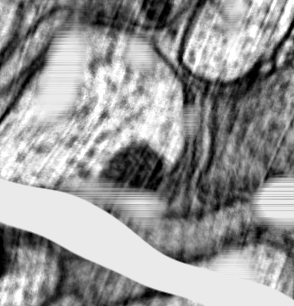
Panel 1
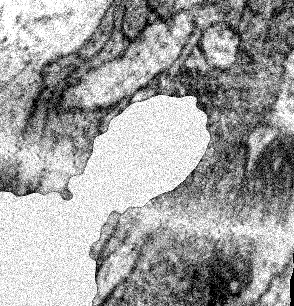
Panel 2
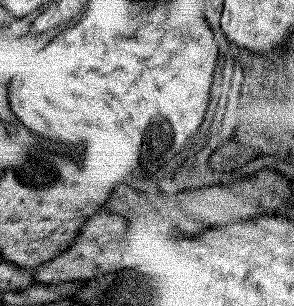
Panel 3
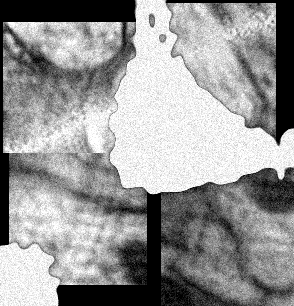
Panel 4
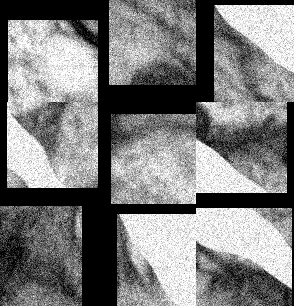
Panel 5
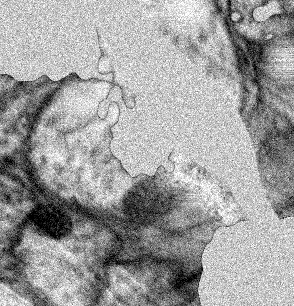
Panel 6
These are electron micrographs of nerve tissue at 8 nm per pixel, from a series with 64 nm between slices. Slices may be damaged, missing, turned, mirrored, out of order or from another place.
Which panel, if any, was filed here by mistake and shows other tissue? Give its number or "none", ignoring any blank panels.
2

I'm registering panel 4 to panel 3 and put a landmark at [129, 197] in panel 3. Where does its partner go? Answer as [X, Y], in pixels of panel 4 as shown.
[195, 202]

